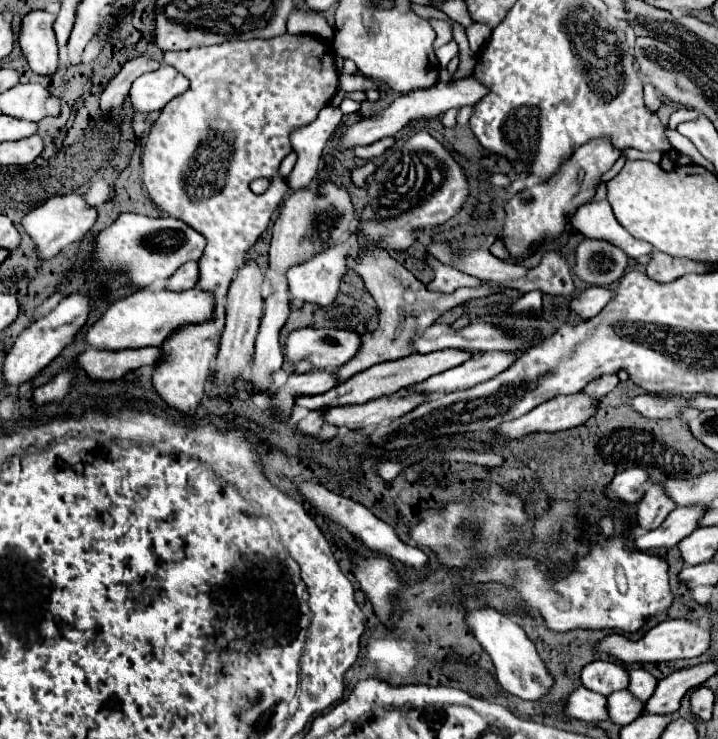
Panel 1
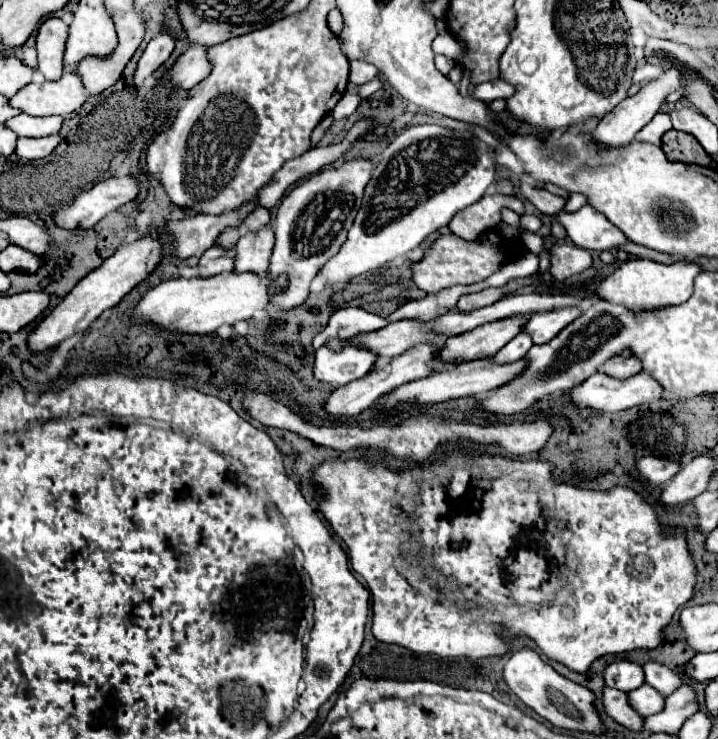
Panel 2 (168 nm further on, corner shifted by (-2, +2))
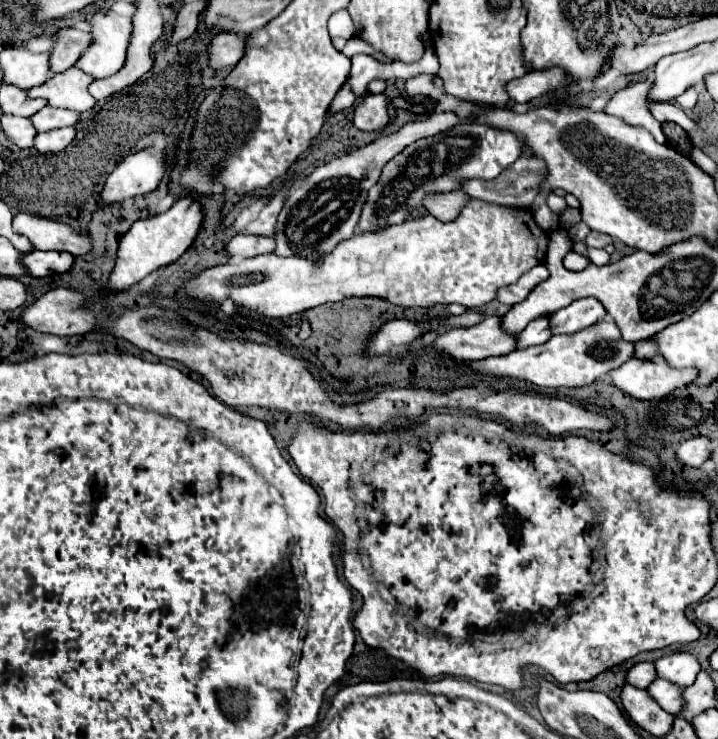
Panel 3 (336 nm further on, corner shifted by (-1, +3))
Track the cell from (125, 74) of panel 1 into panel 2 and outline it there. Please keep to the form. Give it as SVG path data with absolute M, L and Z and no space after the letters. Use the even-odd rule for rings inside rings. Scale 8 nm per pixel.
M169 32L157 34L147 44L147 50L139 58L139 66L137 66L137 72L135 72L135 86L147 86L151 88L157 86L158 80L151 76L151 74L171 56L173 48L175 48L175 40L173 40L173 36Z

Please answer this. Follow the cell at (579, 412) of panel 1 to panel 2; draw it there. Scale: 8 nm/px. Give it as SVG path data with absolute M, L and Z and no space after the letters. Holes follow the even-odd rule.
M601 368L587 378L581 386L571 390L571 398L577 406L581 408L593 408L593 410L605 410L605 412L619 412L619 410L627 410L639 404L649 404L653 400L659 400L663 396L663 388L661 384L657 384L657 380L653 380L653 376L649 376L649 372L639 372L637 376L631 376L629 380L613 380L613 376L605 376L605 372L601 372Z

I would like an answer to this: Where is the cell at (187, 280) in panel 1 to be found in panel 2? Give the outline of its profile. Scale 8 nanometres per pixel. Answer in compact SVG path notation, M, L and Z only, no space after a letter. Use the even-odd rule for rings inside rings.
M213 246L209 248L201 260L199 260L199 268L201 268L201 276L215 276L221 272L231 272L235 264L235 250L225 250L223 246Z

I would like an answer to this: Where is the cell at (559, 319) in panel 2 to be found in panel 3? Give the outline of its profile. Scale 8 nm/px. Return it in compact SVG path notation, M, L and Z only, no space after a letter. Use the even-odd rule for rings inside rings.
M586 297L580 301L574 301L570 307L558 309L556 313L548 315L550 319L550 331L552 335L572 335L576 331L582 331L606 317L606 311L602 303L594 297Z

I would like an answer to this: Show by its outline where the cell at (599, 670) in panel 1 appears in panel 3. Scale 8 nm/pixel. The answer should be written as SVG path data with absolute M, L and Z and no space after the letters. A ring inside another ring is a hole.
M636 663L626 673L626 683L634 685L634 687L640 687L640 689L646 689L648 683L652 683L654 679L656 679L654 663Z

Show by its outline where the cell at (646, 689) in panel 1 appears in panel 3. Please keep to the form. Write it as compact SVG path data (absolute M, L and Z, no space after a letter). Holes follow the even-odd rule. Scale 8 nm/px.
M674 653L658 659L654 665L660 679L676 683L678 687L692 685L696 675L700 673L700 665L692 653Z

